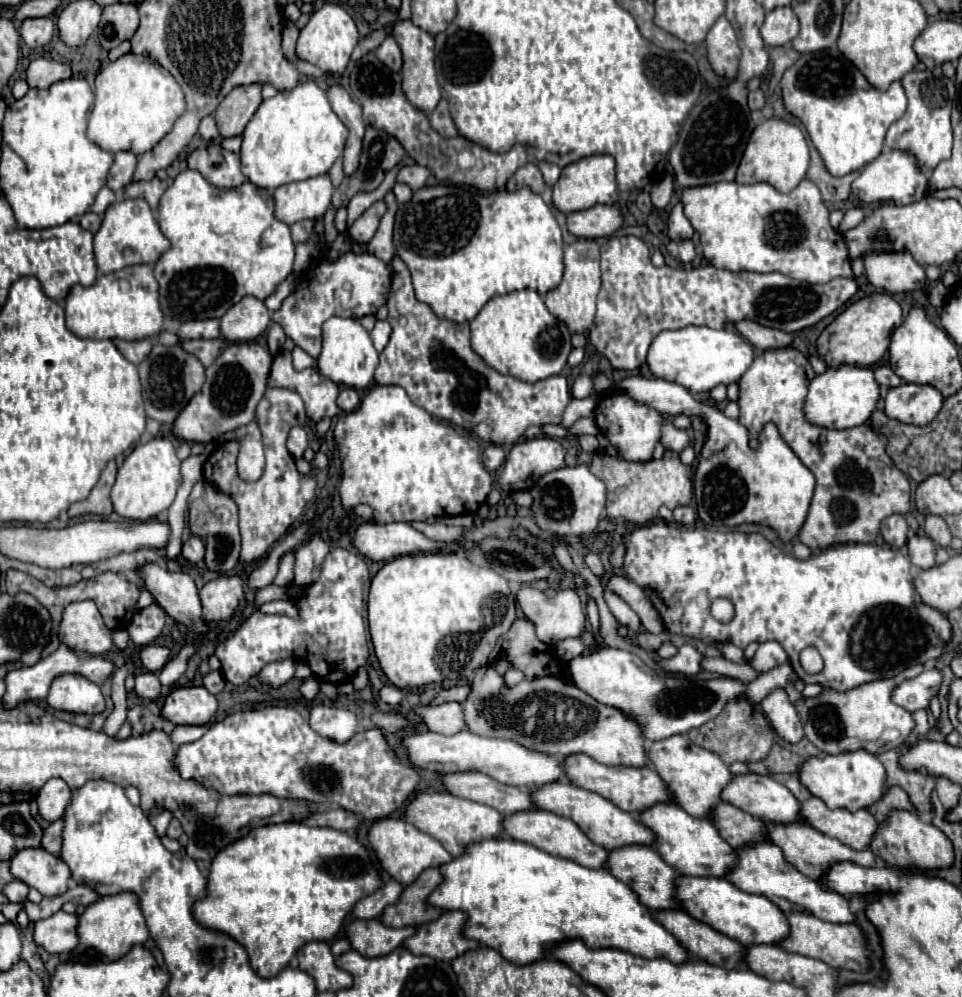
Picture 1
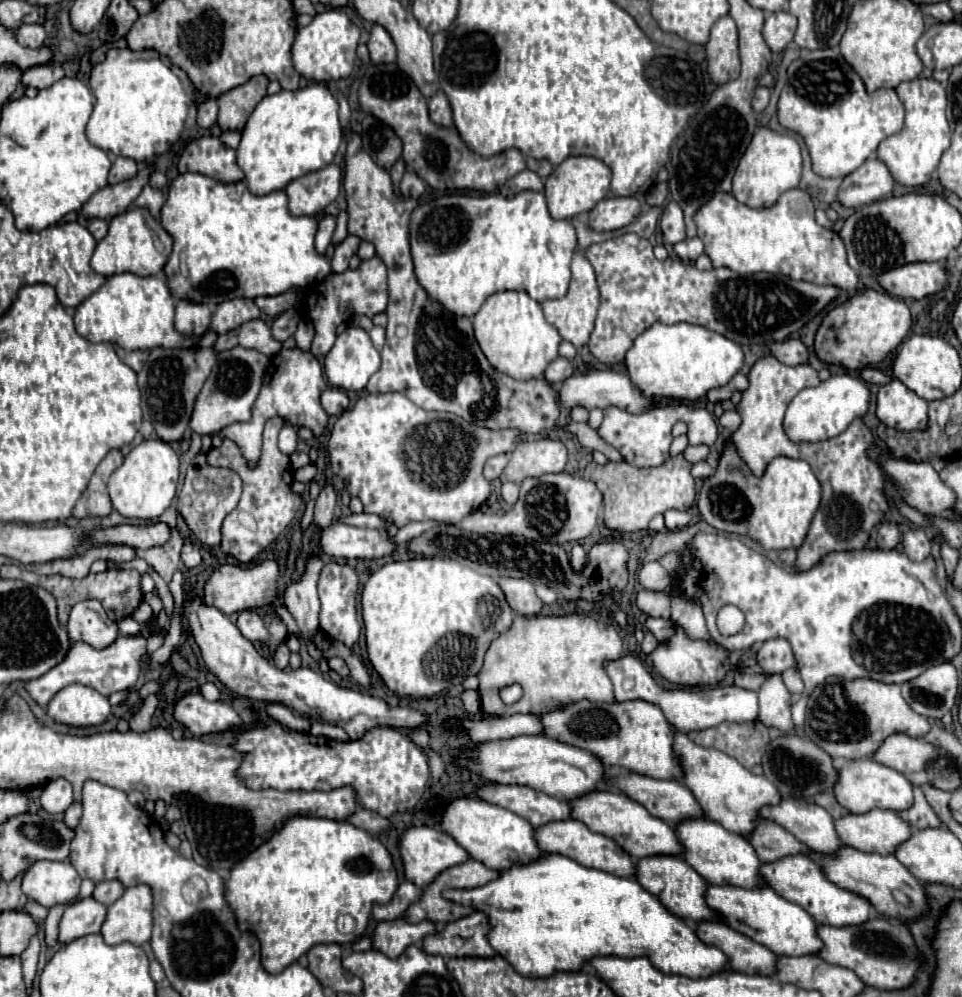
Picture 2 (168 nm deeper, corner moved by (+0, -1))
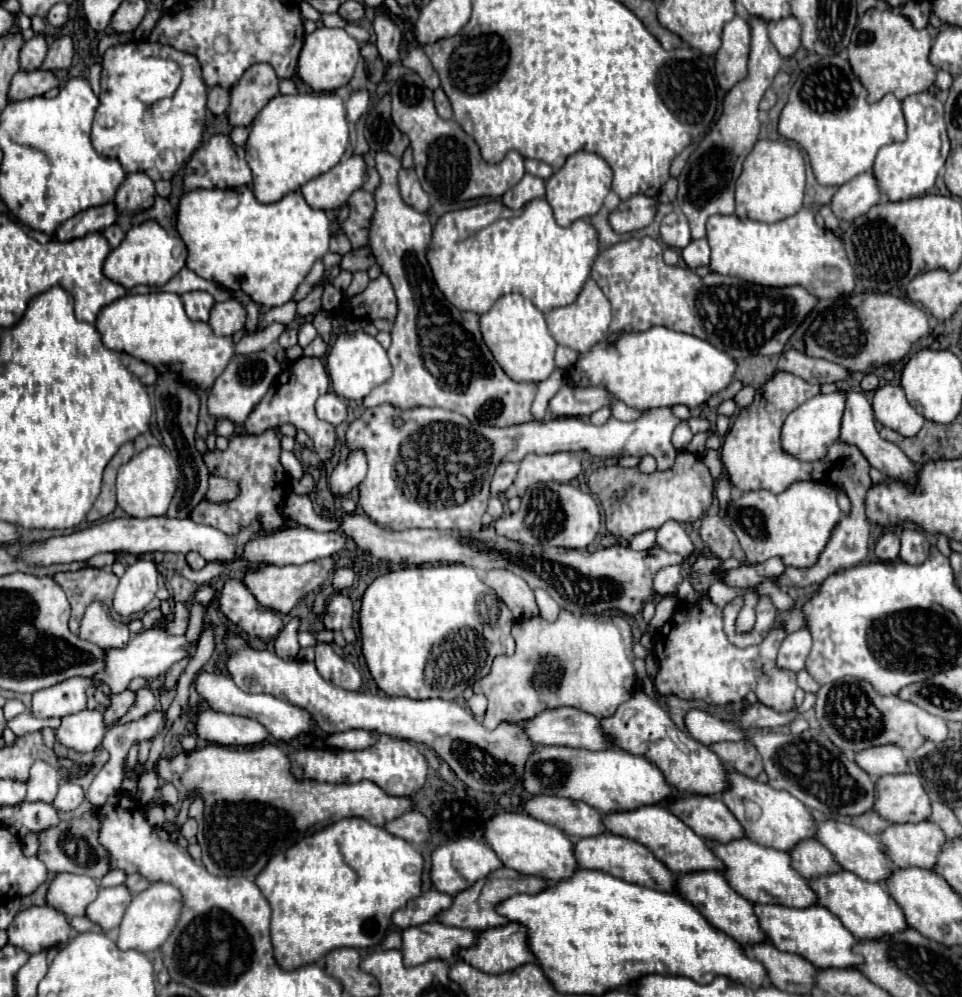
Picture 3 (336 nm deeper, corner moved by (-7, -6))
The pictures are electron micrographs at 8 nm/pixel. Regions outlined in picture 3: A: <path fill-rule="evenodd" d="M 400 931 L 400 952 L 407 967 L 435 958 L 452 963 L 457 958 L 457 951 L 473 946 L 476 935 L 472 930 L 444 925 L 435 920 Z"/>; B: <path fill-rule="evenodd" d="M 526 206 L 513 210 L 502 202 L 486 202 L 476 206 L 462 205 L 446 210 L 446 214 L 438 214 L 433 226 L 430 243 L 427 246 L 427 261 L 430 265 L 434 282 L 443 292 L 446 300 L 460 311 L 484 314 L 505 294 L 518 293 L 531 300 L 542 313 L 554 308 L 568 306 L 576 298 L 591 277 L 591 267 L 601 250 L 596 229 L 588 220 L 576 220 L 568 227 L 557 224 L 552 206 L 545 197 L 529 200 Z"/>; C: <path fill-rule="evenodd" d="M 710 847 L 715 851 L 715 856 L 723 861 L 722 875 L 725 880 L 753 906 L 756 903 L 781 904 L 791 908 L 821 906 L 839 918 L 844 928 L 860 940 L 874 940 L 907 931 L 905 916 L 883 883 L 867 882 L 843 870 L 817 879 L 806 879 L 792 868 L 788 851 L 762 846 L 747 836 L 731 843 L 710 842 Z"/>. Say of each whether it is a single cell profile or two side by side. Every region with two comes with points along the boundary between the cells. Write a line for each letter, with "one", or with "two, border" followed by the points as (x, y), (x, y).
A: one
B: one
C: two, border (807, 879), (806, 884), (815, 893), (816, 904)

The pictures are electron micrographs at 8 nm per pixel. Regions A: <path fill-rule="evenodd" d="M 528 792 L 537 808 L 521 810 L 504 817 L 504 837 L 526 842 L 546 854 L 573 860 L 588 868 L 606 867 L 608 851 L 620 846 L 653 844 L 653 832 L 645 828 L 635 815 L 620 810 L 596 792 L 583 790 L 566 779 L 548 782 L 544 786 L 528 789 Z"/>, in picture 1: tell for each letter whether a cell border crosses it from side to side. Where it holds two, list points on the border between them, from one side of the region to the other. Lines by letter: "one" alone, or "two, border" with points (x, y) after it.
A: two, border (537, 808), (552, 811), (562, 817), (568, 817), (594, 843), (608, 850)

